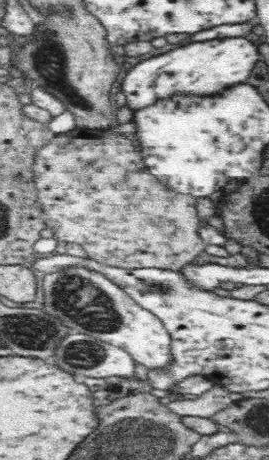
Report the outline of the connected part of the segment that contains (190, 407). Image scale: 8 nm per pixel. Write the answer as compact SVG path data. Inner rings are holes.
M212 386L208 393L198 397L173 397L173 401L167 406L180 417L197 416L211 419L220 410L227 409L233 404L230 394L227 394L222 386Z

